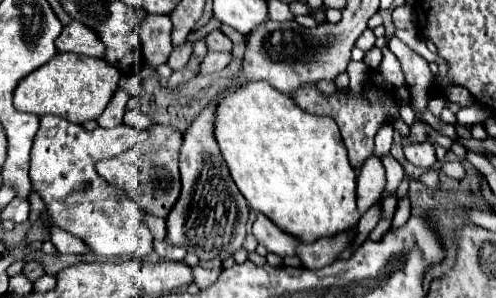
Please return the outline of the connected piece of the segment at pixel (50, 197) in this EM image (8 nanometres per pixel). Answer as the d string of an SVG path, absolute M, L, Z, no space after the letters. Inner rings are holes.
M57 115L41 117L31 149L31 185L49 207L53 221L61 229L87 241L91 251L97 255L147 257L153 251L151 231L143 223L145 213L135 201L131 201L131 197L115 187L109 187L95 171L97 161L121 155L145 139L145 131L133 129L129 125L119 125L113 129L97 127L93 131L85 131L81 125L69 123Z

